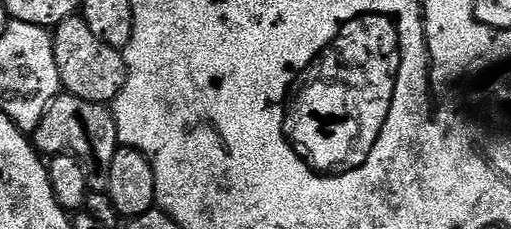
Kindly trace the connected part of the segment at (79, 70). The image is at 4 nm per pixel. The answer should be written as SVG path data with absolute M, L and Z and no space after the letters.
M81 25L69 27L70 34L54 38L54 55L60 72L62 90L88 104L113 103L126 83L126 59L115 47L104 44Z

